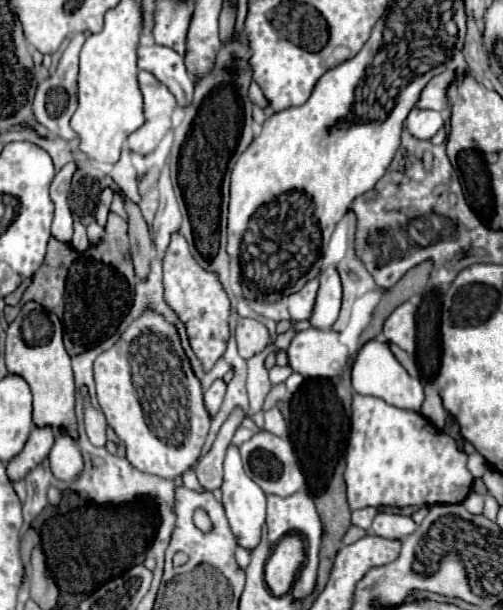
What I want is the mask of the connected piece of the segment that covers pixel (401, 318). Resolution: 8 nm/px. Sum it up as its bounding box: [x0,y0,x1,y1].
[384,302,416,354]

